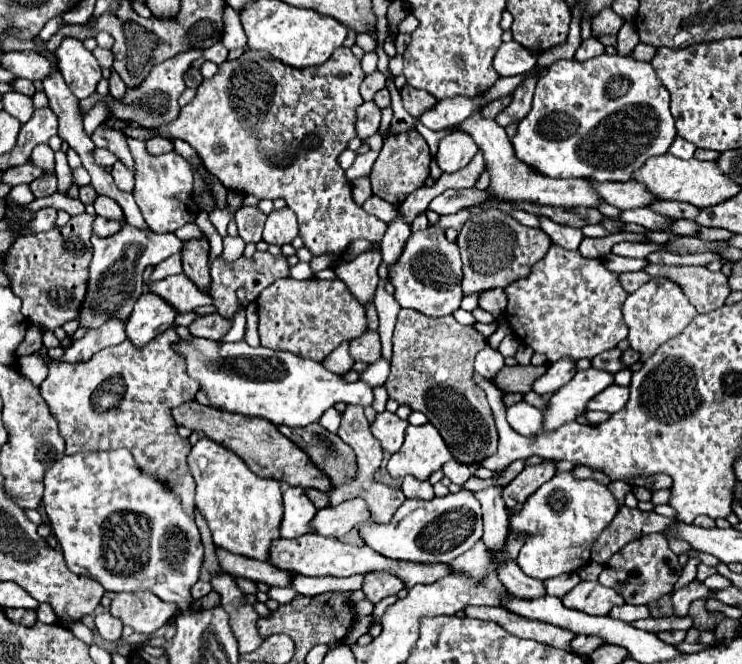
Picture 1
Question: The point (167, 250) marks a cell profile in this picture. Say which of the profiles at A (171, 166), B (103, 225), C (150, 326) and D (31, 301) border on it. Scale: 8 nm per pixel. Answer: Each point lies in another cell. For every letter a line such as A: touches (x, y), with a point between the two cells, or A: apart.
A: touches (159, 233)
B: touches (108, 235)
C: touches (134, 304)
D: touches (87, 281)

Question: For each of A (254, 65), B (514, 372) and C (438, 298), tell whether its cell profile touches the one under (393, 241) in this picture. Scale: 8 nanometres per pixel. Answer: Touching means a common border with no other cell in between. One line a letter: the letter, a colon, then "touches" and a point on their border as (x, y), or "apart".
A: touches (384, 233)
B: apart
C: touches (401, 251)

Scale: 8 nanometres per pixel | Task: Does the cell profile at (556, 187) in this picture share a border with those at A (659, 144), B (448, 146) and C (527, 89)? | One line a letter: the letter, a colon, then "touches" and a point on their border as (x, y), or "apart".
A: touches (540, 173)
B: touches (471, 137)
C: touches (498, 124)

